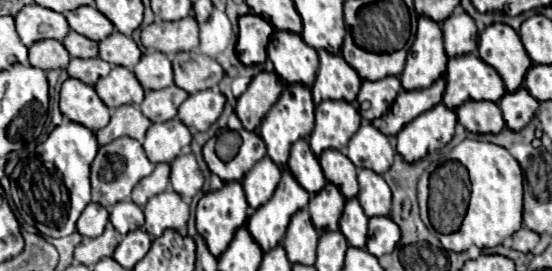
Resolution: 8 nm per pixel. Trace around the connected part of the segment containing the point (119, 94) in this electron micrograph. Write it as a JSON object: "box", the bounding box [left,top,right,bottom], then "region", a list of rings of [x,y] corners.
{"box":[96,66,144,108],"region":[[[114,66],[108,76],[96,82],[96,92],[108,108],[124,104],[140,104],[144,100],[144,88],[130,68]]]}

